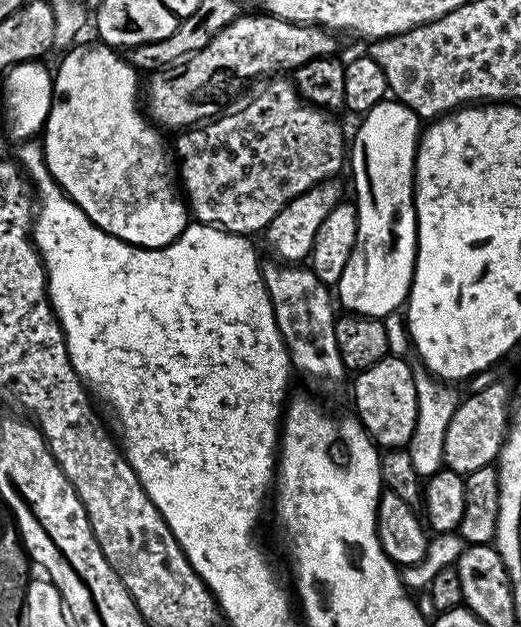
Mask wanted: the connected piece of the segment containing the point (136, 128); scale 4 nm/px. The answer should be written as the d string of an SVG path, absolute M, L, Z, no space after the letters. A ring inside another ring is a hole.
M98 40L93 41L86 42L83 46L75 44L69 47L63 53L66 55L63 56L62 63L58 66L58 71L56 69L53 71L54 101L50 103L50 114L46 117L46 125L44 127L46 166L50 170L53 180L57 182L58 187L85 212L88 220L95 222L101 230L133 246L143 246L145 250L159 250L178 239L188 225L188 206L184 201L183 195L180 193L179 187L176 185L175 175L172 173L172 154L168 149L168 142L166 146L165 140L160 136L162 134L159 127L151 123L141 105L138 107L139 71L135 70L129 61L113 46L107 46Z

